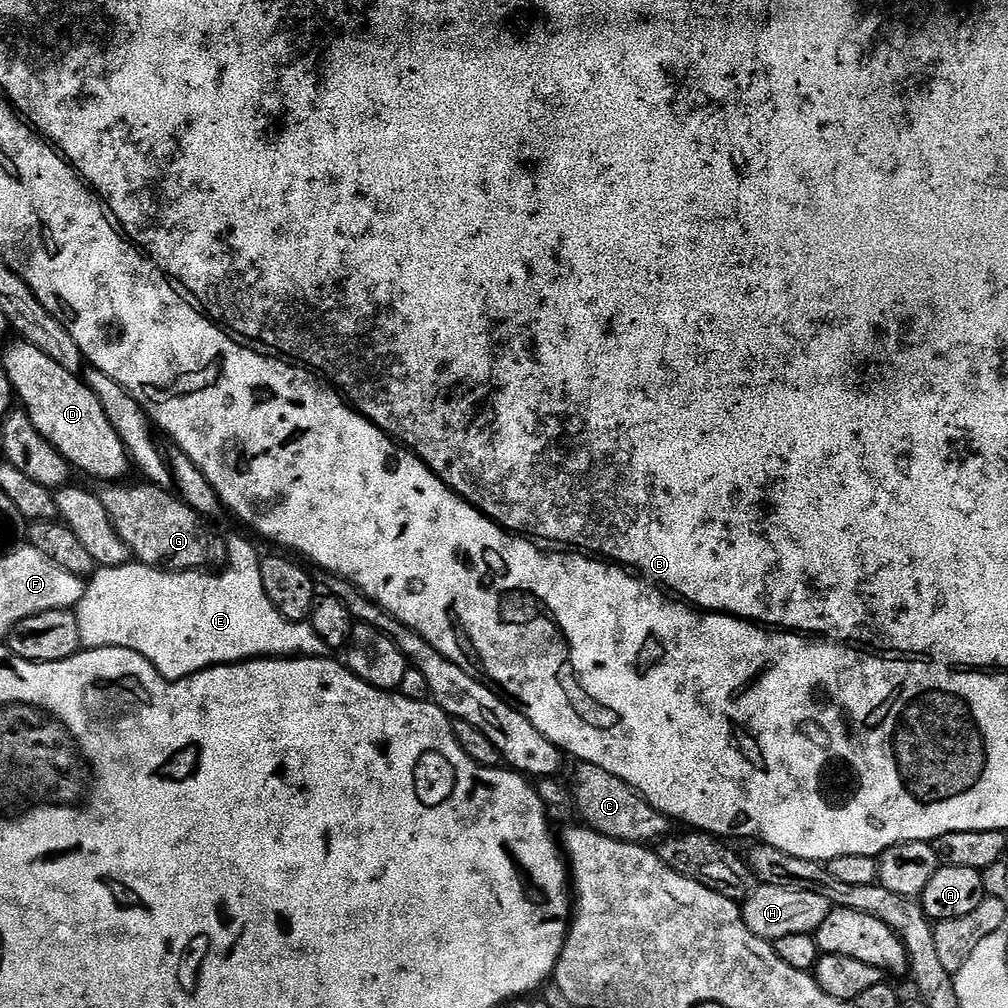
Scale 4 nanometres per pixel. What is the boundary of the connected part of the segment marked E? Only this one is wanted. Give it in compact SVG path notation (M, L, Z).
M232 536L228 540L228 564L229 568L221 576L207 576L207 571L197 570L194 572L165 572L163 568L151 568L139 562L129 562L113 568L97 567L90 579L84 585L82 598L75 606L76 621L78 622L78 634L80 643L85 649L89 648L125 648L142 654L167 680L181 680L187 676L193 676L207 668L213 668L219 664L239 664L245 660L257 658L299 658L302 656L327 657L330 649L318 634L314 634L311 623L294 622L282 618L278 610L274 610L274 602L266 598L266 590L262 590L262 570L260 569L261 553L256 553L256 548L244 536Z

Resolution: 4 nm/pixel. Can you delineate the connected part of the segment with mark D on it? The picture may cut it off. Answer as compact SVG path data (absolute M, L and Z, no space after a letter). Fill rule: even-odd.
M15 342L4 352L2 366L6 370L8 380L12 383L12 391L22 403L30 422L51 444L68 459L73 469L85 472L100 482L120 482L130 472L130 461L126 446L122 446L122 438L110 426L110 418L106 418L106 410L102 410L102 402L98 402L87 384L77 373L58 366L54 358L42 354L38 346Z

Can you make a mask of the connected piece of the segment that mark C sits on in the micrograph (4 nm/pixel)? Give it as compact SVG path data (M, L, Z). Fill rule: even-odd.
M585 764L575 765L576 773L570 779L572 797L576 799L576 810L579 819L587 827L601 832L606 838L621 840L627 844L655 845L673 831L673 821L662 814L646 798L642 798L622 778L614 778L614 774L602 770L602 766Z

